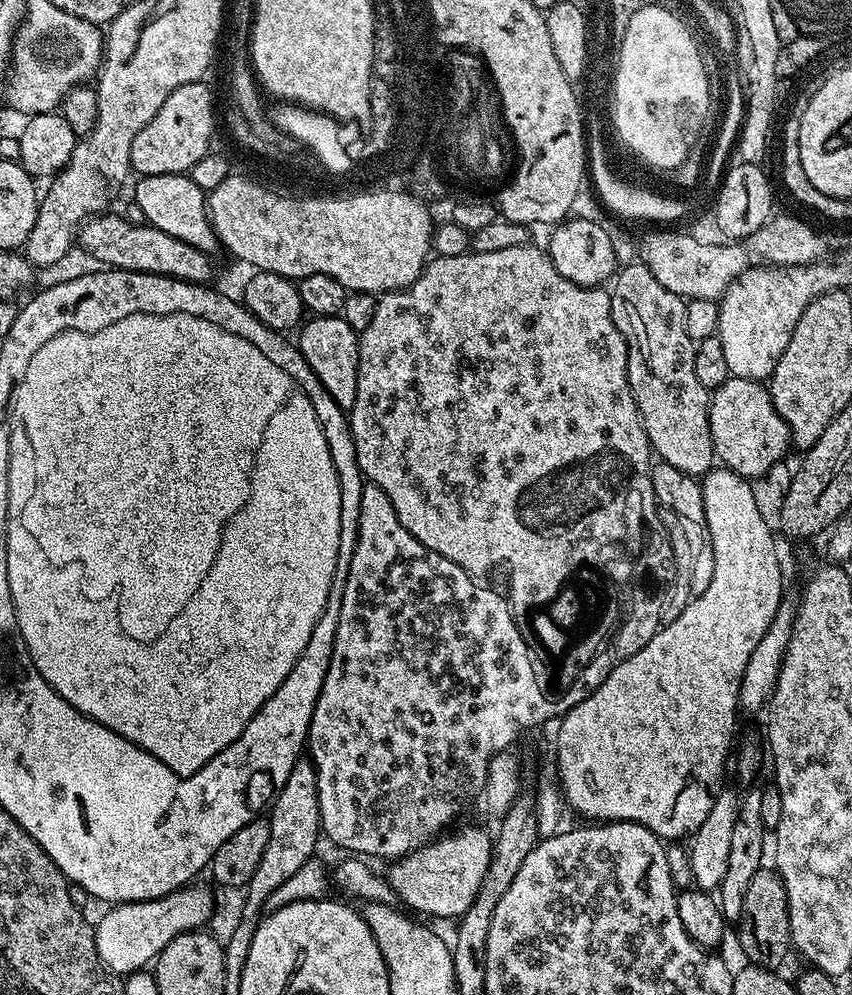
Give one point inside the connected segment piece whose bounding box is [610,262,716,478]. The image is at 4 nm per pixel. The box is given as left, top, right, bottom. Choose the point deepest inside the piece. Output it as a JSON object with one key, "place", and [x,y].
{"place":[673,405]}

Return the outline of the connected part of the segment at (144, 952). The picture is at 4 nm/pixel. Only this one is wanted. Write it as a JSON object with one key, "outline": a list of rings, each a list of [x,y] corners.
{"outline":[[[185,886],[177,892],[171,892],[157,900],[134,900],[131,904],[117,904],[109,907],[108,913],[101,918],[100,924],[95,925],[96,949],[100,955],[100,963],[109,973],[124,972],[131,974],[147,969],[155,961],[167,944],[178,934],[195,932],[203,929],[204,924],[212,916],[212,892],[208,888],[196,888],[197,886]]]}

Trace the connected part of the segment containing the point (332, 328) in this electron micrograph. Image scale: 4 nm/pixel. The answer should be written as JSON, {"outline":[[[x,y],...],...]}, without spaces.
{"outline":[[[343,315],[312,316],[299,332],[298,343],[302,350],[302,358],[310,362],[310,370],[314,370],[314,374],[318,374],[318,382],[322,382],[326,390],[330,390],[330,398],[334,398],[337,406],[351,410],[354,398],[358,398],[359,335],[347,324]]]}

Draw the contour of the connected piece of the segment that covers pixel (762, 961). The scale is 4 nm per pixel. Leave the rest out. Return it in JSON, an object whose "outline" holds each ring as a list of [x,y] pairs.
{"outline":[[[762,866],[750,886],[746,886],[743,914],[738,922],[740,944],[749,965],[769,970],[779,969],[779,964],[788,956],[788,948],[793,947],[790,930],[790,914],[786,902],[786,886],[775,867]]]}

